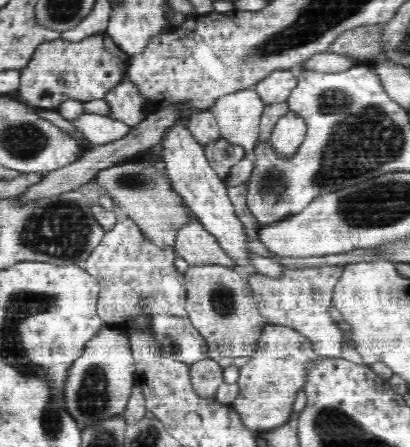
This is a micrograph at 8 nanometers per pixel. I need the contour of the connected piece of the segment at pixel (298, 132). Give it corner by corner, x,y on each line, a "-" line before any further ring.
289,112
281,117
272,130
269,147
280,160
291,159
306,138
307,124
299,115

